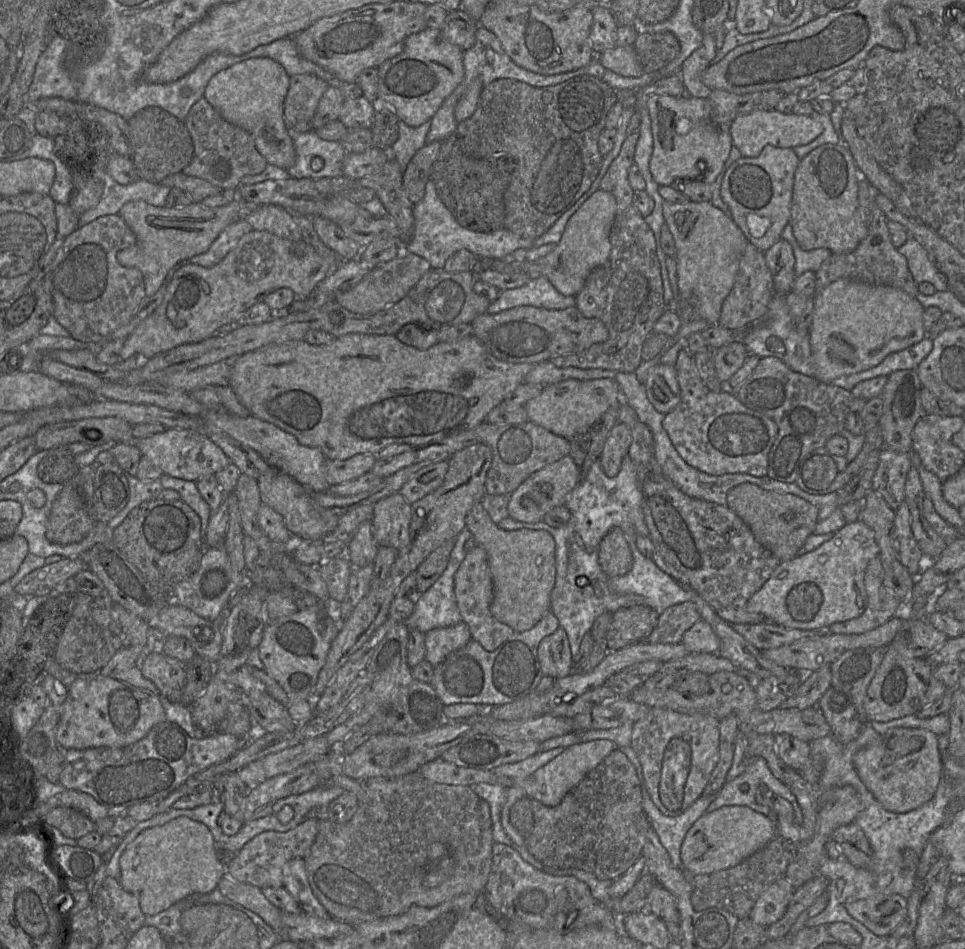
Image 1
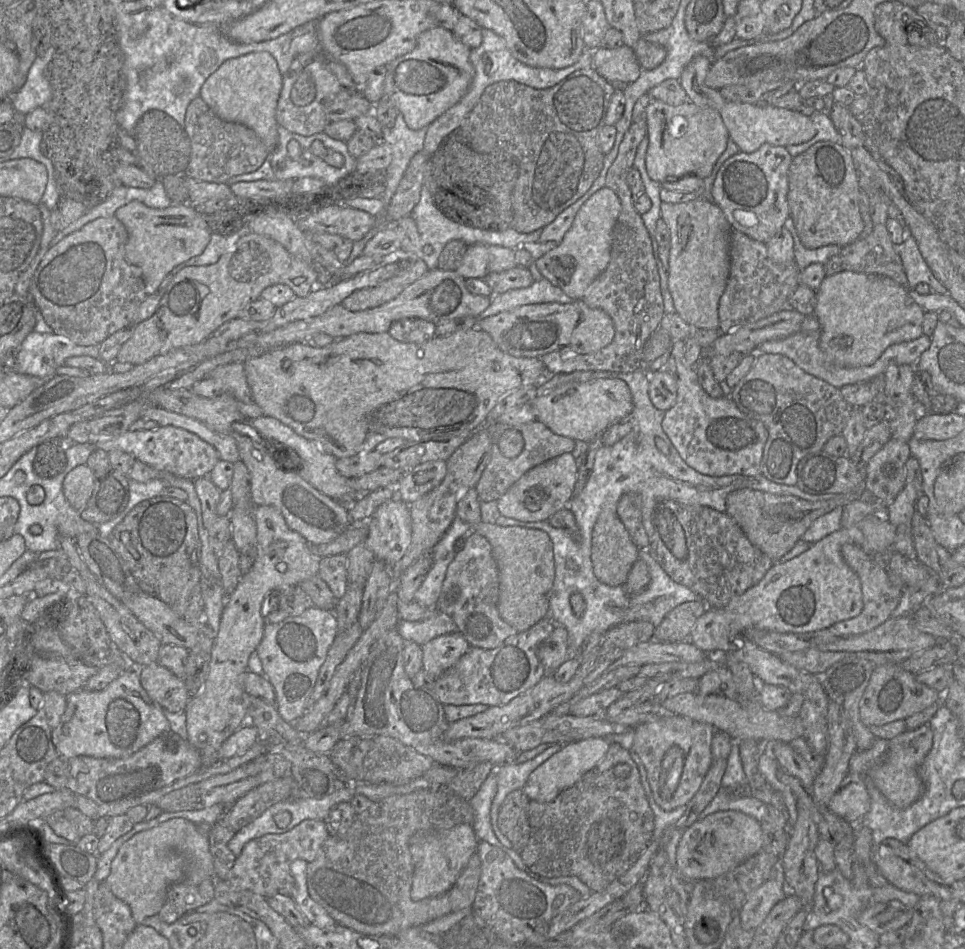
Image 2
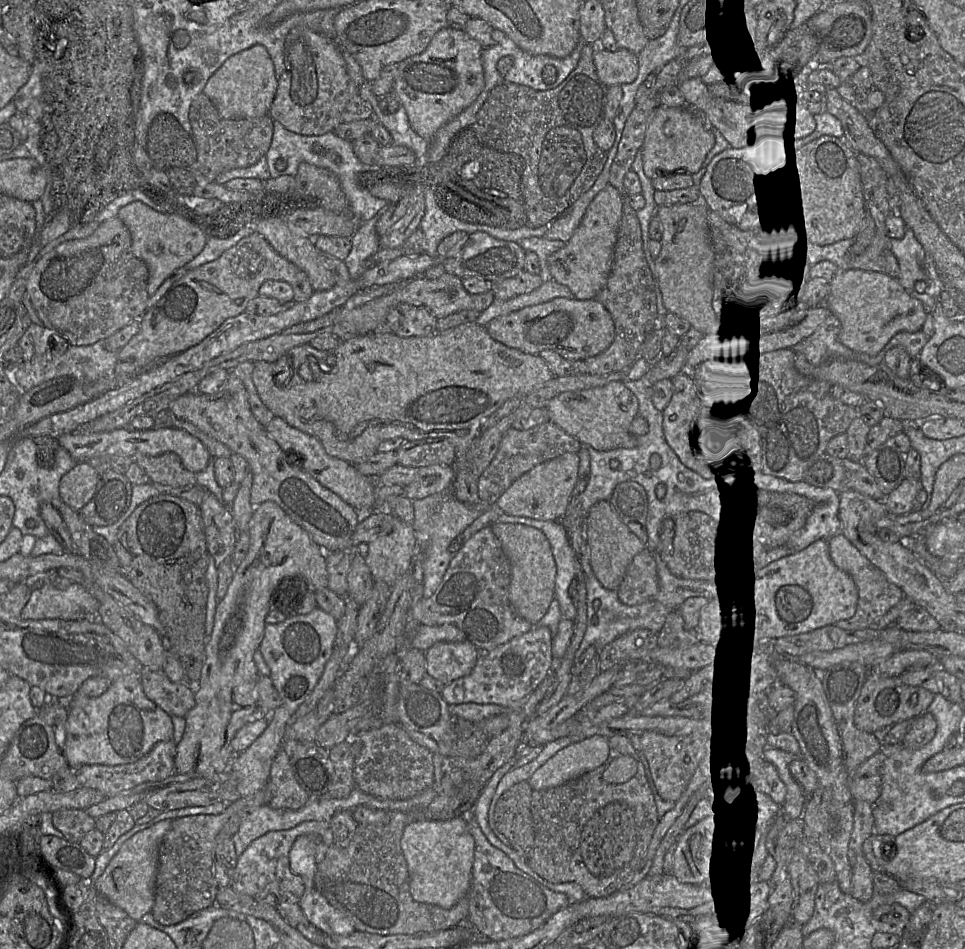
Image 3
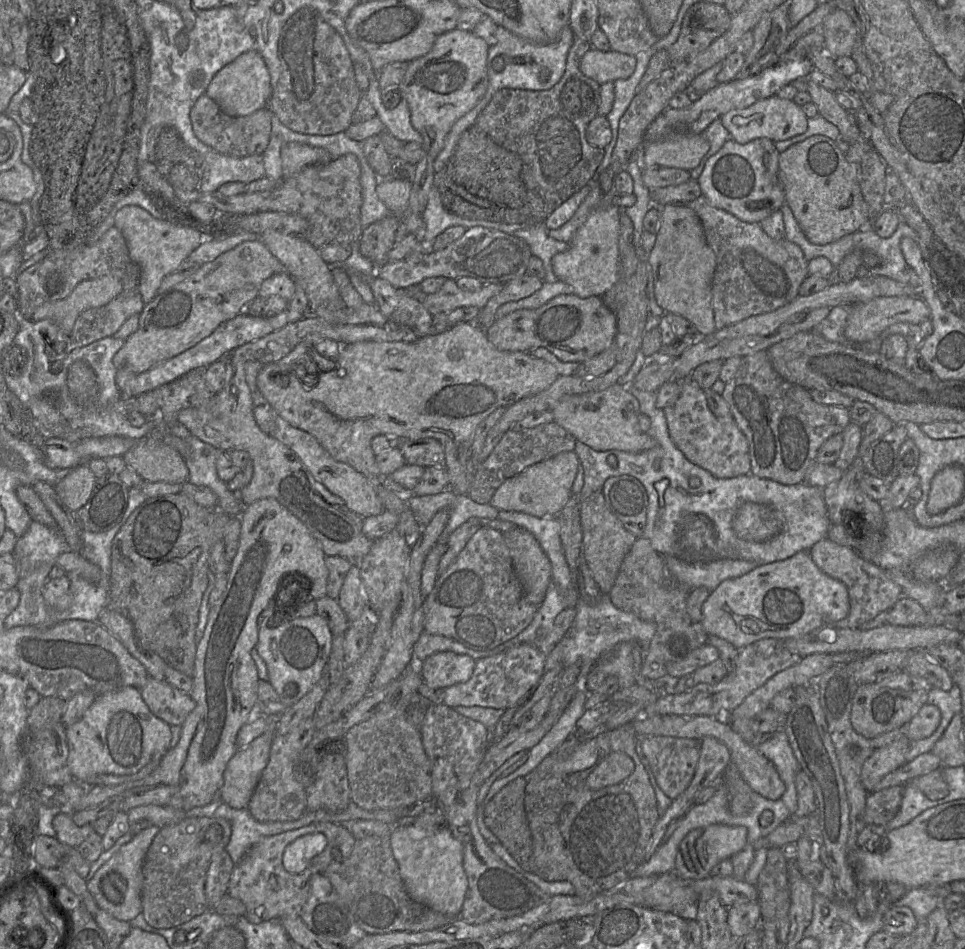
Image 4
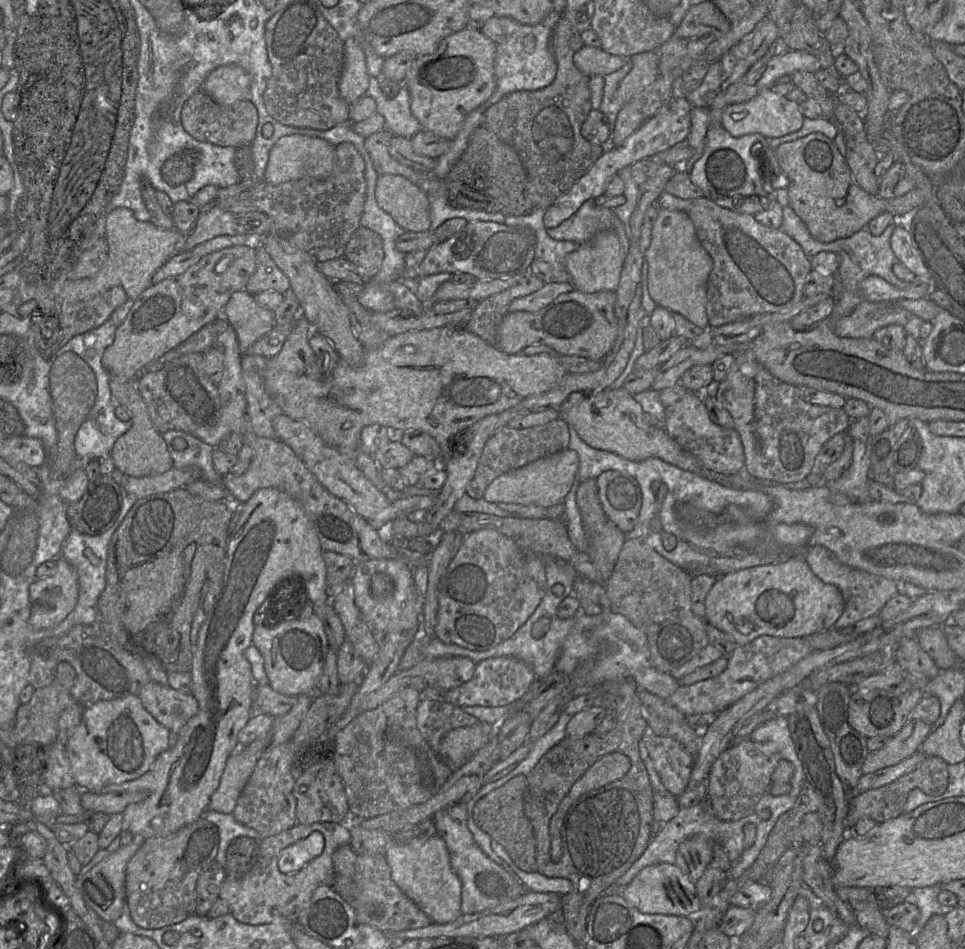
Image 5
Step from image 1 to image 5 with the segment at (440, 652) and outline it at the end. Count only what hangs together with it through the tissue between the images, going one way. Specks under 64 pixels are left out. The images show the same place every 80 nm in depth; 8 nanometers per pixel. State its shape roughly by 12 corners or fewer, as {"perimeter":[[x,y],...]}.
{"perimeter":[[468,658],[433,659],[427,686],[448,691],[469,681]]}

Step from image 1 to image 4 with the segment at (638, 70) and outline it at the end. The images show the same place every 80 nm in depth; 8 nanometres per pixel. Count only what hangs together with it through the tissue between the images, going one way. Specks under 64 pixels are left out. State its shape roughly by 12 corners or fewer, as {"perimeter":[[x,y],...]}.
{"perimeter":[[593,47],[581,72],[600,85],[630,78],[635,56]]}

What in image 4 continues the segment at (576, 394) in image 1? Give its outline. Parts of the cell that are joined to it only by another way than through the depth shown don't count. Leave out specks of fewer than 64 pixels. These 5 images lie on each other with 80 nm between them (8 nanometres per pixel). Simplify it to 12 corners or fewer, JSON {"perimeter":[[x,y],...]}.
{"perimeter":[[623,385],[563,398],[554,421],[596,451],[656,446]]}

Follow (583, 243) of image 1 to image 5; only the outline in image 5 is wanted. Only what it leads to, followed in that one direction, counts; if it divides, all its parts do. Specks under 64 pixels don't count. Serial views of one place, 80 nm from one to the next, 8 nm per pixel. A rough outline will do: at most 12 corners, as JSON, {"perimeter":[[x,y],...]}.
{"perimeter":[[601,230],[563,259],[574,289],[615,291],[627,253]]}

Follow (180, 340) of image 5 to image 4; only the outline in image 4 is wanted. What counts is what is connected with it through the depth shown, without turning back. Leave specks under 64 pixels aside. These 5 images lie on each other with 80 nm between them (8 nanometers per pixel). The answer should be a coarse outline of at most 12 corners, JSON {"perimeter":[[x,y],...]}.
{"perimeter":[[246,241],[146,304],[113,357],[135,374],[234,318],[287,273]]}

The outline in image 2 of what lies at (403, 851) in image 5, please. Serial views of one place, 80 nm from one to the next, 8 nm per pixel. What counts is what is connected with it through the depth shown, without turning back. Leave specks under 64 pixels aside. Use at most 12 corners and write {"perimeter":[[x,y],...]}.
{"perimeter":[[472,825],[409,839],[411,898],[449,891],[477,852]]}

